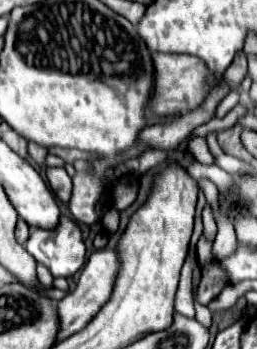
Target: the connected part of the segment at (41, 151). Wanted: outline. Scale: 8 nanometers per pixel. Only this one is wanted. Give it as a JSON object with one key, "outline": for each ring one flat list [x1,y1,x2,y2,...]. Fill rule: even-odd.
{"outline":[[29,143,29,155,31,155,31,161,35,161,37,165,43,165,45,163,45,157,47,157,47,149,37,145,37,143]]}

